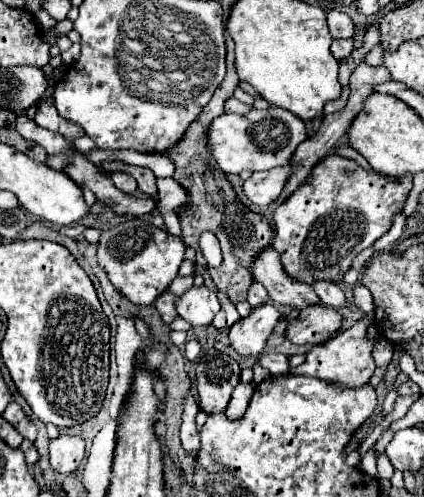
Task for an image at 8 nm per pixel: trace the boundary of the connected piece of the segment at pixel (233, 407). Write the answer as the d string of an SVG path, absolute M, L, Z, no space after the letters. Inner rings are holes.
M240 382L236 387L234 387L234 391L232 391L232 399L230 399L230 403L228 403L228 407L226 407L226 415L230 417L230 419L240 419L242 415L244 415L244 411L248 409L248 403L250 403L250 397L252 397L255 391L256 384L252 383L243 383Z

